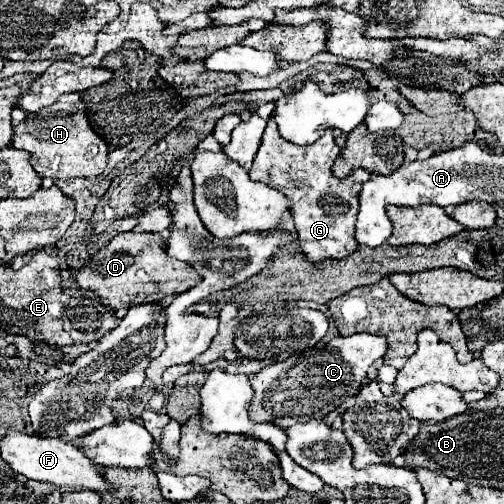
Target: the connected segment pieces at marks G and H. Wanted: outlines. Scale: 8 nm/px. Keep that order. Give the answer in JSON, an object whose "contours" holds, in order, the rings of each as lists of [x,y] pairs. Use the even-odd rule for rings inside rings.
{"contours":[[[[268,119],[262,145],[250,167],[250,179],[260,181],[276,191],[280,191],[288,201],[292,201],[292,219],[298,231],[298,241],[302,253],[310,263],[318,265],[326,259],[344,259],[352,255],[360,245],[354,237],[354,225],[358,215],[358,195],[364,181],[370,179],[370,173],[352,173],[346,179],[336,179],[332,175],[332,165],[340,149],[334,143],[332,131],[324,133],[316,145],[288,145],[276,129],[276,121]]],[[[68,93],[64,97],[60,97],[56,103],[52,103],[48,109],[40,109],[36,113],[28,113],[24,117],[24,121],[20,121],[14,127],[14,135],[12,135],[12,147],[28,151],[30,159],[32,159],[32,169],[44,179],[50,177],[52,181],[62,181],[62,179],[74,179],[74,177],[98,177],[108,161],[108,145],[106,141],[92,131],[92,127],[88,125],[88,115],[84,113],[84,103],[80,101],[78,93]]]]}

